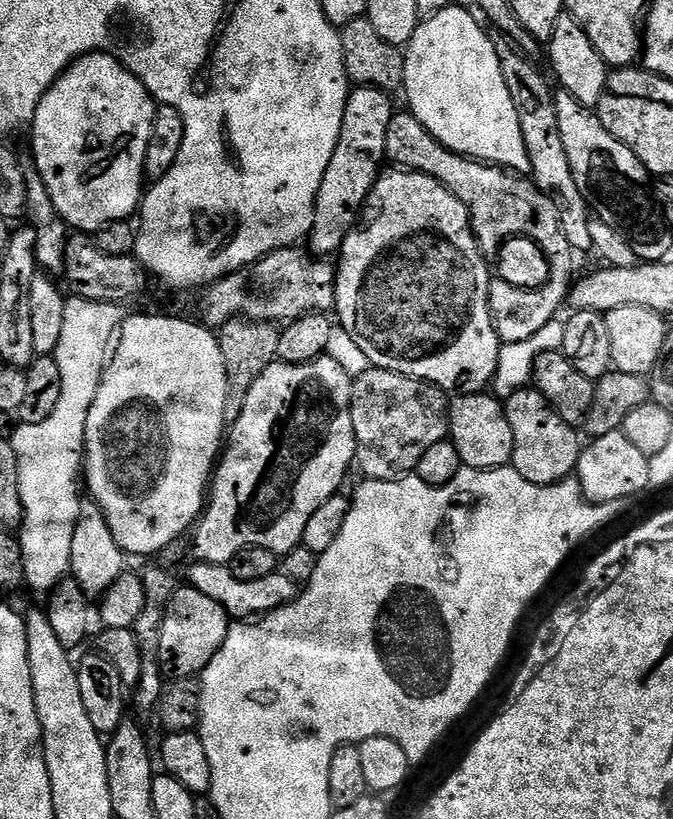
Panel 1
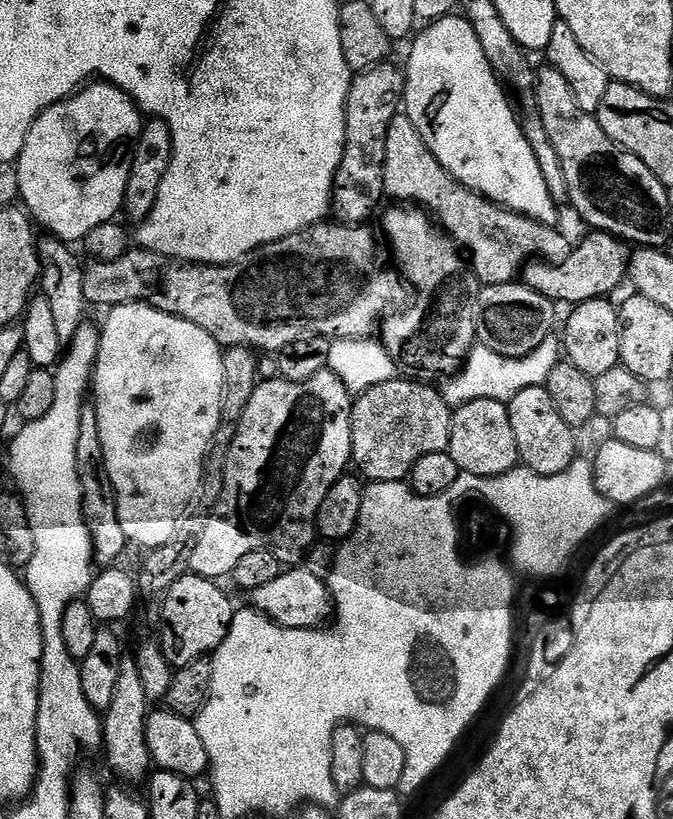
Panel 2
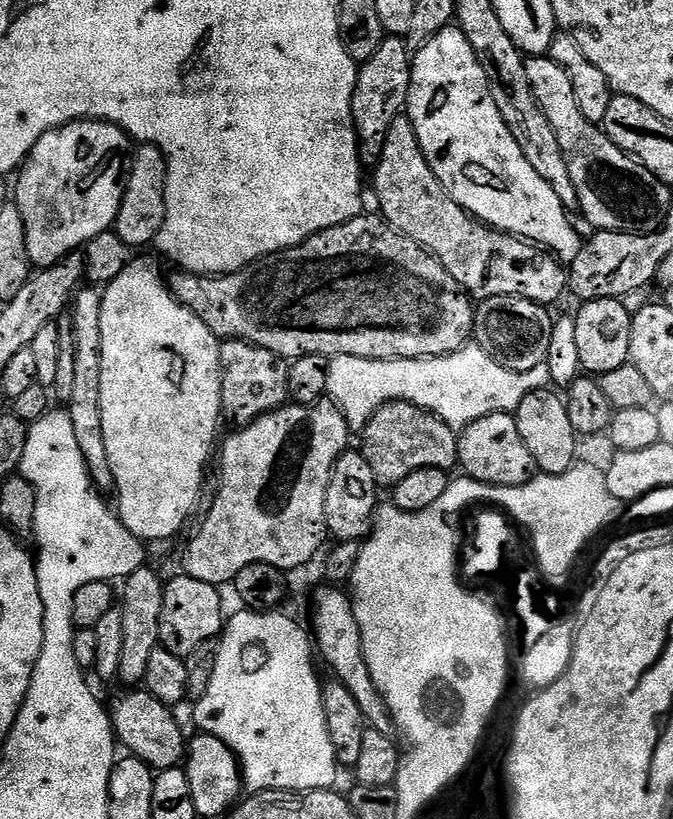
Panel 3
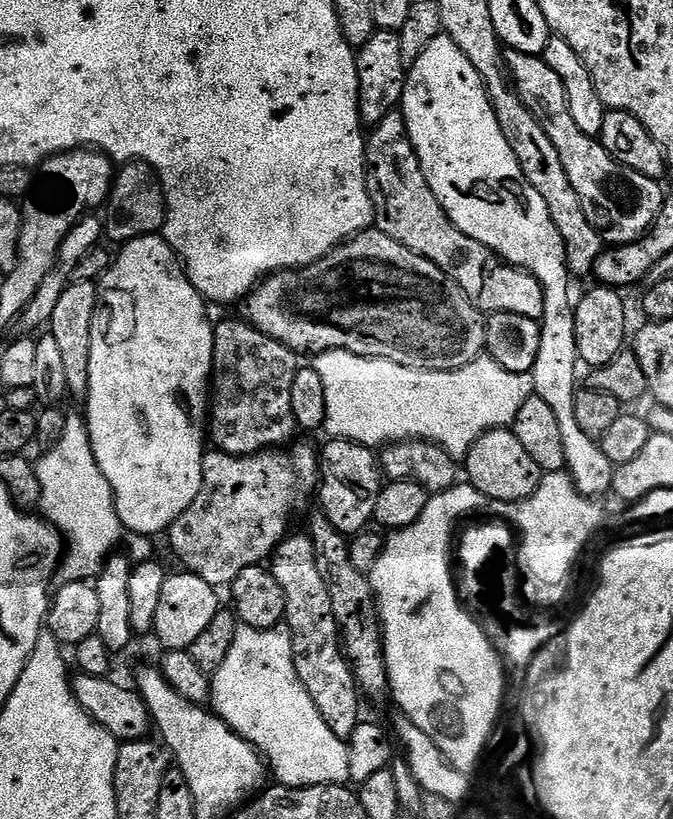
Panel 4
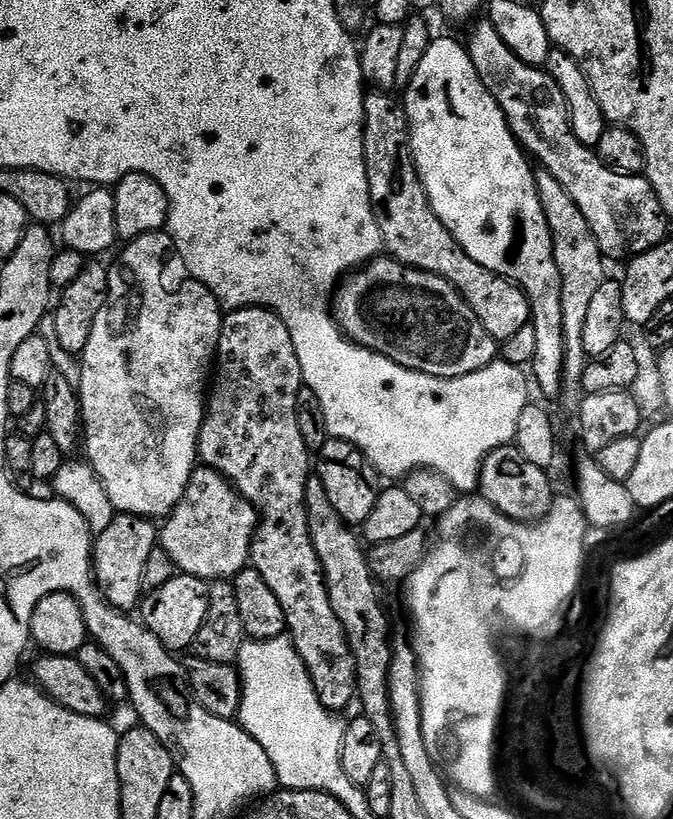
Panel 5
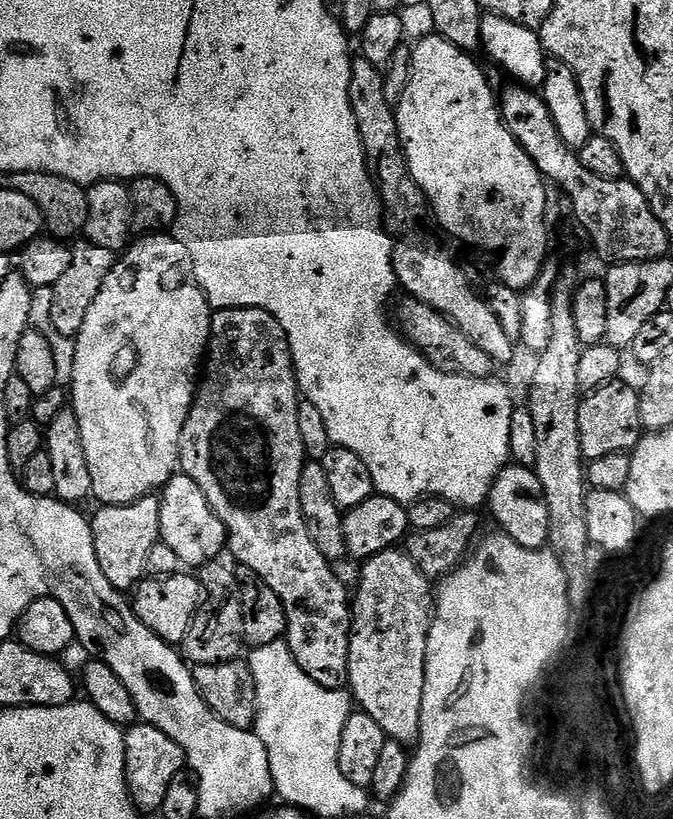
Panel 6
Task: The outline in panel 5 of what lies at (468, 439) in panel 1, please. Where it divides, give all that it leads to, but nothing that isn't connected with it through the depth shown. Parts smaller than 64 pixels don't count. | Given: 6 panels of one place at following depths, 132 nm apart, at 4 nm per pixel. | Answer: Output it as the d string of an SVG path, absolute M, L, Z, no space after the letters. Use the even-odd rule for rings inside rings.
M507 444L491 452L480 463L478 492L483 496L485 504L506 514L506 518L521 522L539 522L547 517L554 499L548 475L545 469L534 466L534 462L529 462L522 455L522 450L518 450L512 444Z

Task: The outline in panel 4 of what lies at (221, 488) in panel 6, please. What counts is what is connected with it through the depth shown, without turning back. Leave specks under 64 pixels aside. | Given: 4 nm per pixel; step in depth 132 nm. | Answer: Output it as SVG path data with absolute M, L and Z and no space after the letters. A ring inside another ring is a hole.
M243 318L217 323L212 333L211 443L213 440L219 451L231 456L253 456L255 452L287 445L298 432L294 410L290 410L290 386L294 386L297 353L262 334L262 330ZM307 534L285 536L270 557L270 570L274 578L278 578L282 594L286 594L284 620L292 633L294 670L323 721L340 740L346 742L362 723L362 693L344 655L340 627L330 606L330 590L326 590L326 582L322 574L318 574L318 558L314 558L312 537Z

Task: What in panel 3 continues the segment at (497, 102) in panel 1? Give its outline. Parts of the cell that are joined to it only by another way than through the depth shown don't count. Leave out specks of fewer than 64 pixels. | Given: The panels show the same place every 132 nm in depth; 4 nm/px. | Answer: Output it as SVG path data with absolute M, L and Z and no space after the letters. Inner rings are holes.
M458 26L443 28L434 38L430 38L412 56L412 81L408 91L406 114L412 119L414 134L418 138L418 146L426 158L432 173L438 182L458 202L475 216L477 220L496 229L498 232L509 232L519 236L551 253L565 266L571 266L574 258L582 250L584 240L576 233L572 225L569 209L550 190L549 184L534 171L534 166L524 164L520 168L496 168L508 156L522 157L522 149L516 144L510 148L510 137L506 122L502 122L502 114L498 114L498 106L494 106L494 98L490 94L490 86L486 82L486 74L476 57L474 46L466 42L466 34Z

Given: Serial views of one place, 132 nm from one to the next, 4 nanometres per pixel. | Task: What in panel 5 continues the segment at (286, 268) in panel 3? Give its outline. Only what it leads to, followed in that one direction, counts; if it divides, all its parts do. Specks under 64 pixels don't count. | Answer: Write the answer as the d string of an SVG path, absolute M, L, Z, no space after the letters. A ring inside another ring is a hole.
M387 254L349 272L334 291L330 315L340 331L354 343L390 358L398 366L438 378L458 378L482 370L498 359L498 341L485 332L474 310L451 284L429 272L406 268Z

